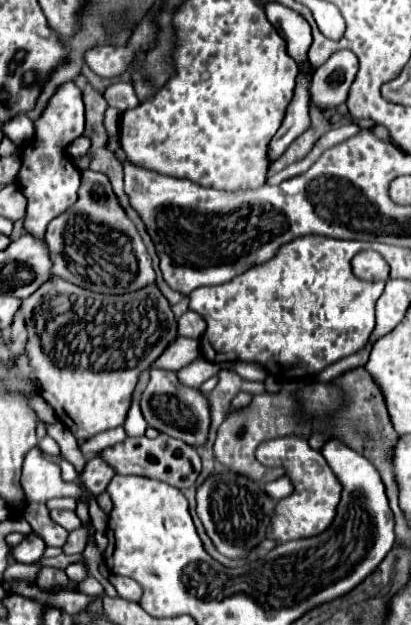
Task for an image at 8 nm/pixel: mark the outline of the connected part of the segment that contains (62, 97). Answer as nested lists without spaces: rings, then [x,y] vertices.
[[[68,82],[58,88],[40,120],[34,122],[36,126],[34,140],[22,147],[22,168],[16,178],[20,182],[22,194],[28,198],[24,228],[36,238],[44,238],[48,222],[54,216],[68,210],[68,206],[72,206],[78,198],[80,170],[66,156],[66,146],[84,134],[84,124],[86,118],[84,118],[82,90],[74,82]]]

